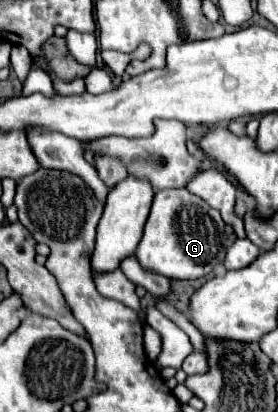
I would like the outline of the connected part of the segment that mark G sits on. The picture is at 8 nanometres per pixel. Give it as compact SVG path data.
M171 188L155 194L135 256L147 270L155 270L167 278L191 280L211 274L213 268L223 262L225 242L225 222L221 220L221 214L215 208L209 208L199 196L193 196L187 188Z

